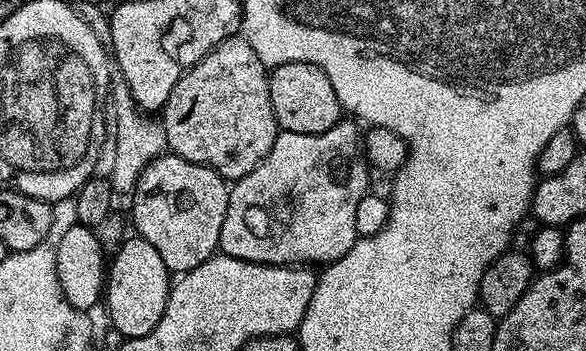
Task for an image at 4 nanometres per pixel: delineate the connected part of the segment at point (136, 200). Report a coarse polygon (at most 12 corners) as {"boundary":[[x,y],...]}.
{"boundary":[[154,157],[130,196],[135,235],[169,273],[217,255],[229,181]]}

